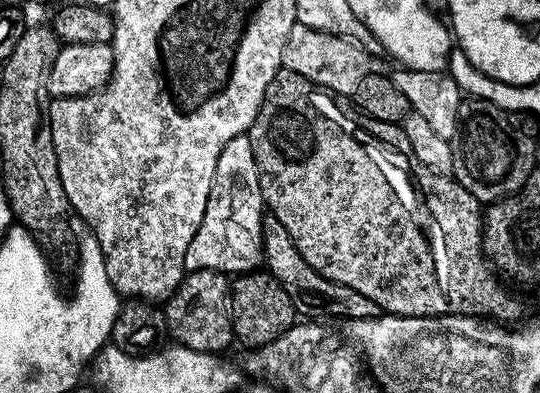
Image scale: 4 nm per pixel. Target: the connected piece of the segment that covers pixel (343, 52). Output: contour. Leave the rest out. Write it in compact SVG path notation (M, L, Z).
M296 23L291 34L287 34L281 63L284 71L303 74L303 78L307 78L318 88L330 88L339 94L352 97L359 90L359 82L363 82L363 78L371 71L369 60L370 53L360 43Z

